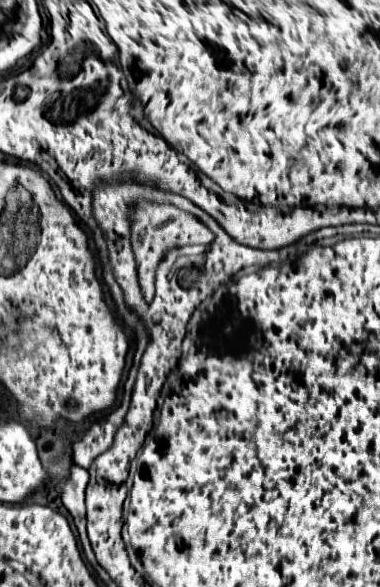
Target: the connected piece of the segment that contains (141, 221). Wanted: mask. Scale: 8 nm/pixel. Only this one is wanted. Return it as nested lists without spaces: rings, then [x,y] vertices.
[[[143,204],[141,210],[135,214],[135,222],[131,228],[131,240],[133,240],[135,258],[137,258],[139,284],[141,284],[145,300],[151,302],[155,294],[155,270],[165,258],[165,254],[179,246],[211,244],[213,232],[209,232],[209,228],[205,228],[205,224],[201,224],[195,216],[189,216],[187,212],[181,212],[179,208],[173,208],[169,204]]]

